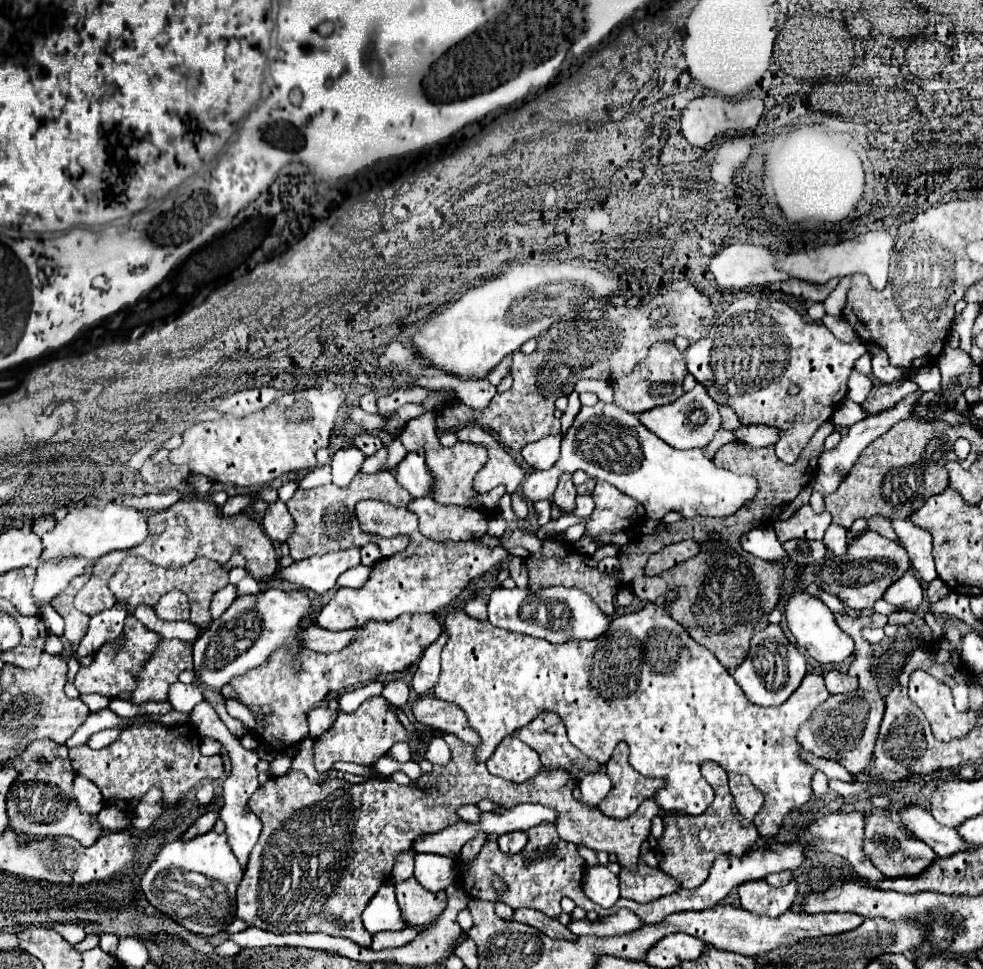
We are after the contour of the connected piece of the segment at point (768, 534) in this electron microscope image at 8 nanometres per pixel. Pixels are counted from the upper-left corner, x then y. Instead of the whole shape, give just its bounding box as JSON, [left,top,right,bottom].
[740,525,788,561]

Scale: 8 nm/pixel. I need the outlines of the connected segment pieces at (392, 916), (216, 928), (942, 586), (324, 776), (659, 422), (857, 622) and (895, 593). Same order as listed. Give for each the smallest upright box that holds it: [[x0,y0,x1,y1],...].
[[362,883,406,935],[140,831,244,937],[926,579,950,603],[292,737,366,783],[638,383,722,449],[798,613,888,775],[884,571,922,611]]

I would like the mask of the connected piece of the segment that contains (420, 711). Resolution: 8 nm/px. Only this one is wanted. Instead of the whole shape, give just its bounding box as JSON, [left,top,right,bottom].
[412,695,480,745]

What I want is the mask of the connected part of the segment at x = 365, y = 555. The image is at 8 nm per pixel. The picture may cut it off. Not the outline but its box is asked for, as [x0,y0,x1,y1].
[362,543,382,567]

